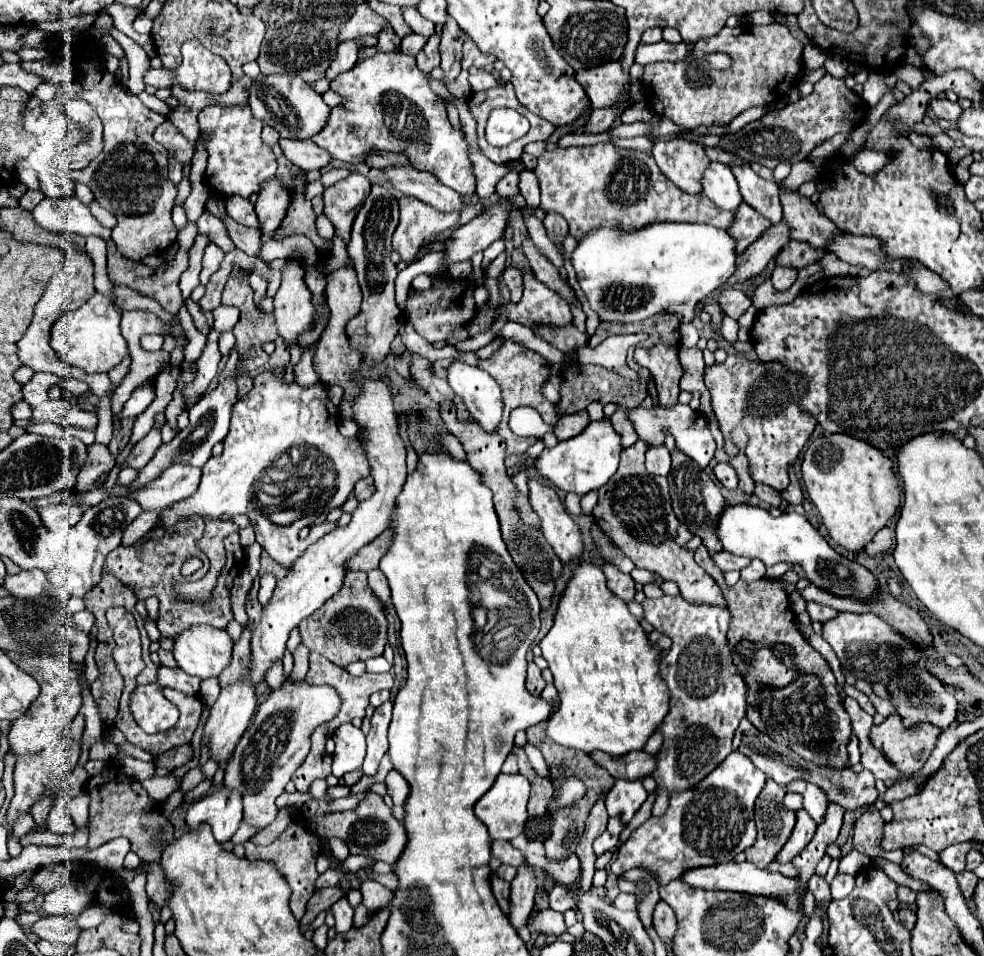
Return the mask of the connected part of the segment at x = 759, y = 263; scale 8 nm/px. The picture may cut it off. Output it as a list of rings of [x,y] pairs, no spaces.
[[[781,220],[781,224],[767,228],[767,232],[763,232],[763,236],[755,240],[755,244],[751,244],[743,254],[737,256],[737,270],[731,276],[731,280],[727,280],[727,284],[743,282],[747,278],[761,274],[761,270],[775,258],[775,252],[787,246],[789,240],[791,234],[785,220]]]

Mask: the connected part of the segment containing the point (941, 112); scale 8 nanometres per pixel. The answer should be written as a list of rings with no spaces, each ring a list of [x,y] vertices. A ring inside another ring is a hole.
[[[931,100],[929,106],[937,118],[945,118],[945,120],[957,120],[959,114],[963,112],[961,106],[951,100]]]

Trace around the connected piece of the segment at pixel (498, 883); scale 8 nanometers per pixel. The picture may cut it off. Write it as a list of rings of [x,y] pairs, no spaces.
[[[493,876],[491,878],[491,890],[493,890],[493,896],[497,898],[497,904],[501,906],[501,910],[507,914],[509,912],[509,882],[501,880],[499,876]]]

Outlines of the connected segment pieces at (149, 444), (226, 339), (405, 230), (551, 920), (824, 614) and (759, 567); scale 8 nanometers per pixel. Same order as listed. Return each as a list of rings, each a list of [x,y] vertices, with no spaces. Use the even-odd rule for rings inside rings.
[[[153,428],[143,440],[139,440],[135,446],[133,446],[133,452],[121,462],[121,468],[129,466],[129,468],[143,468],[155,454],[155,450],[161,446],[161,432],[157,428]]]
[[[225,332],[221,334],[218,340],[218,348],[222,356],[222,360],[219,364],[219,370],[224,369],[229,352],[234,347],[235,341],[235,336],[232,332]]]
[[[403,196],[399,200],[401,222],[393,234],[393,248],[401,254],[405,262],[413,262],[421,244],[431,238],[447,232],[459,222],[459,214],[443,214],[435,208],[415,200],[411,196]]]
[[[547,908],[547,910],[541,910],[537,912],[537,916],[531,920],[533,928],[537,932],[545,932],[549,936],[561,936],[567,932],[567,926],[565,926],[565,920],[563,920],[563,914]]]
[[[807,602],[807,614],[811,616],[813,622],[825,624],[825,622],[833,620],[839,612],[833,610],[833,608],[829,608],[829,606],[821,606],[821,604],[815,604],[815,602]]]
[[[753,560],[747,568],[741,570],[741,580],[747,580],[747,582],[755,582],[763,576],[765,576],[765,564],[761,560]]]

